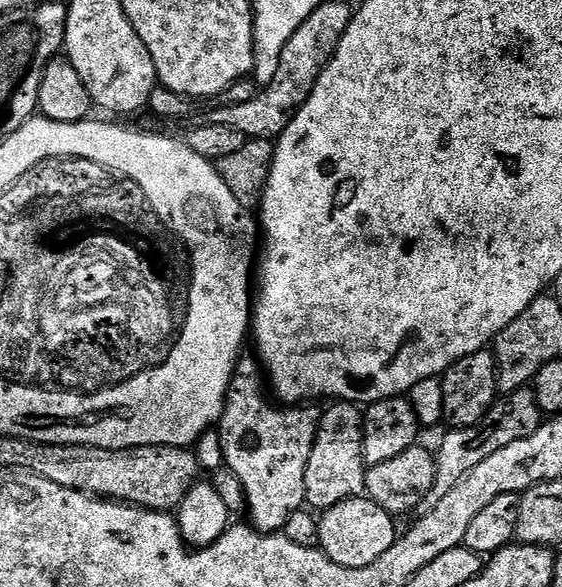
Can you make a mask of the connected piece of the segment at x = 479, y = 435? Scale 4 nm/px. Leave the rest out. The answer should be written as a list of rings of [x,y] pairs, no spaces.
[[[522,389],[502,398],[488,416],[475,425],[449,429],[445,440],[441,443],[441,448],[436,448],[435,451],[437,476],[431,493],[423,500],[424,506],[430,508],[436,505],[444,495],[451,493],[451,489],[455,489],[455,485],[459,485],[459,481],[463,481],[463,477],[467,477],[467,473],[475,469],[475,465],[479,465],[481,461],[487,461],[487,457],[491,457],[503,445],[511,445],[511,441],[531,437],[531,433],[535,433],[542,422],[543,412],[537,404],[536,394],[532,390]]]

